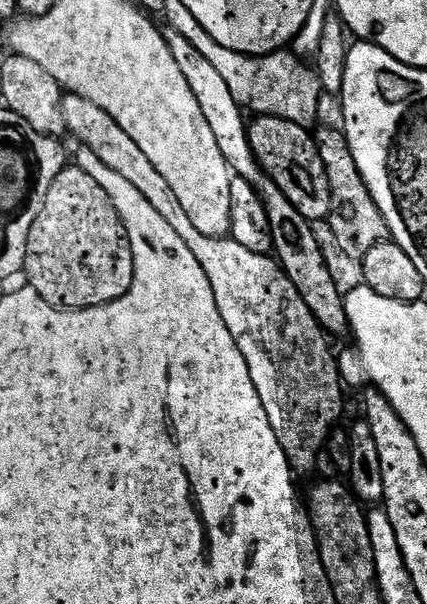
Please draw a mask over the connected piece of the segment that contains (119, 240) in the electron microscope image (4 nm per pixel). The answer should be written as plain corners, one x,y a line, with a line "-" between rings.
68,165
52,181
52,189
41,200
42,208
37,208
34,224
28,233
26,246
25,282
44,301
53,307
61,307
79,311
85,307
99,307
105,303
116,301
130,291
134,280
134,254
130,244
130,234
126,231
120,213
116,213
116,205
112,205
112,197
100,189
95,178
84,173
77,165

